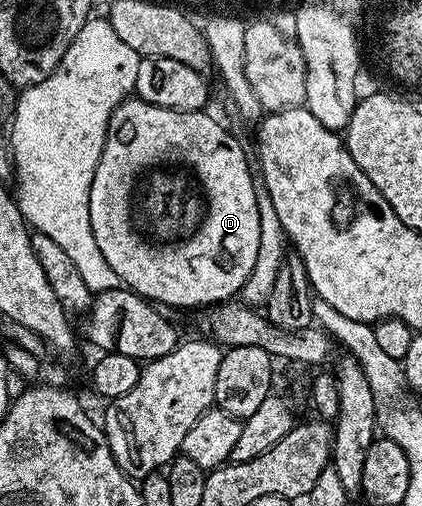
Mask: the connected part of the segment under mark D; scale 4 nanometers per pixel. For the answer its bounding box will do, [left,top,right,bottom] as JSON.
[89,97,261,309]

